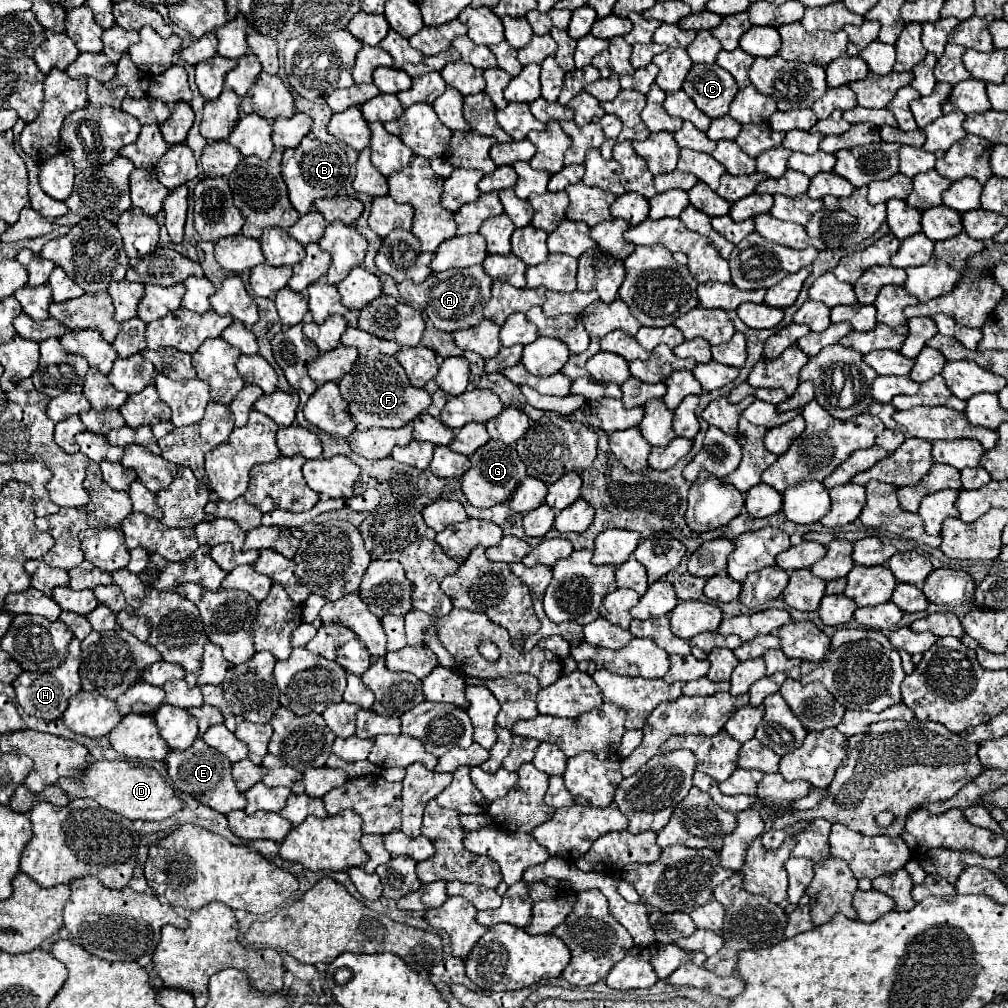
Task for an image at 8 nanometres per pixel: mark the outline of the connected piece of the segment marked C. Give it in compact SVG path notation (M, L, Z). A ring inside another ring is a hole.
M693 64L683 82L683 90L709 118L721 118L729 112L729 104L739 86L735 78L717 64Z

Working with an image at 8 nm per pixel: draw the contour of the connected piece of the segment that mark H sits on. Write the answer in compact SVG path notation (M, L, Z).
M73 638L69 642L67 650L69 650L67 658L59 666L55 666L51 670L45 670L45 672L23 672L13 682L17 702L21 704L21 708L27 714L31 714L39 720L57 720L65 712L69 698L81 690L81 682L79 682L79 664L81 664L79 654L81 654L81 648L79 648L79 640Z

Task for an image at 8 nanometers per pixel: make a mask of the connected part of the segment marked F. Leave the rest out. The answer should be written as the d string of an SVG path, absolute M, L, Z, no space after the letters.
M375 348L359 354L353 370L345 374L339 382L339 388L343 400L349 404L349 414L353 416L359 430L371 426L401 428L413 422L413 418L423 414L431 404L431 396L427 394L427 390L411 386L405 370L395 360L395 356L385 356Z

